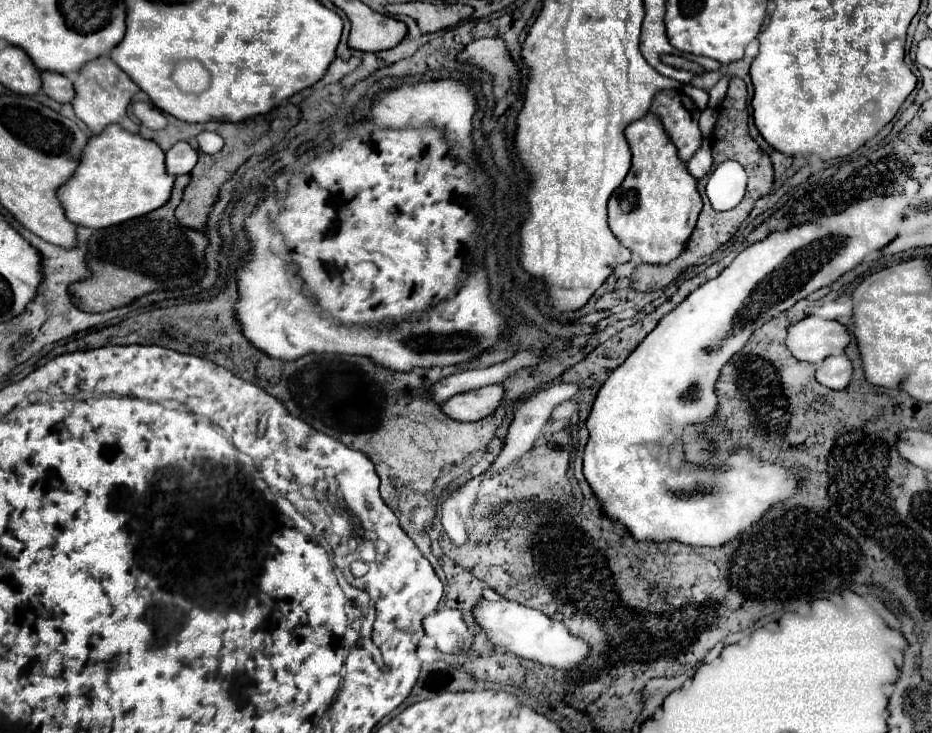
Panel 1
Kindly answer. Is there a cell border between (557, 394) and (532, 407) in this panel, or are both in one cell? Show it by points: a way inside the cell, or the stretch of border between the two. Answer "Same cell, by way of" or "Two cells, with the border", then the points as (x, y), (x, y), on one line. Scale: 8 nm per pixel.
Same cell, by way of (544, 398)

